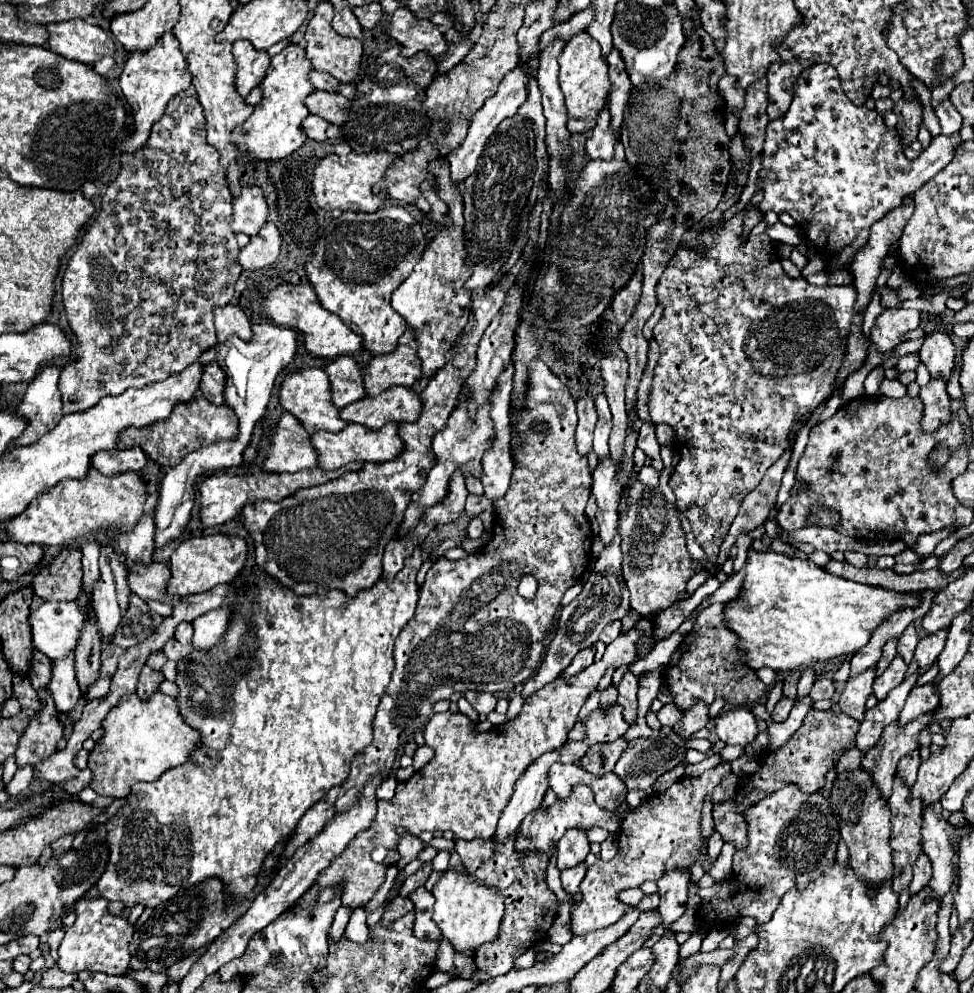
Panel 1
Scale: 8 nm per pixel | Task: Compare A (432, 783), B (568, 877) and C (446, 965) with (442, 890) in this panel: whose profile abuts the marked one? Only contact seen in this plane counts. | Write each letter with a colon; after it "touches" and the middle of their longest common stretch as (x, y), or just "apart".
A: apart
B: apart
C: touches (449, 943)

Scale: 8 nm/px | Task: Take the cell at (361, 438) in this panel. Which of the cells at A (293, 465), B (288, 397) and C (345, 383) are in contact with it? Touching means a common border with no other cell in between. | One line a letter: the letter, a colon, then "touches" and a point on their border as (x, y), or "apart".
A: touches (315, 448)
B: touches (330, 430)
C: apart

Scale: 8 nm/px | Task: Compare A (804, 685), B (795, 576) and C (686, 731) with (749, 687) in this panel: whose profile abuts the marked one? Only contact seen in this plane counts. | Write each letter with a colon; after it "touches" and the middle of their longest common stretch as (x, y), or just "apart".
A: apart
B: touches (738, 638)
C: touches (695, 702)

